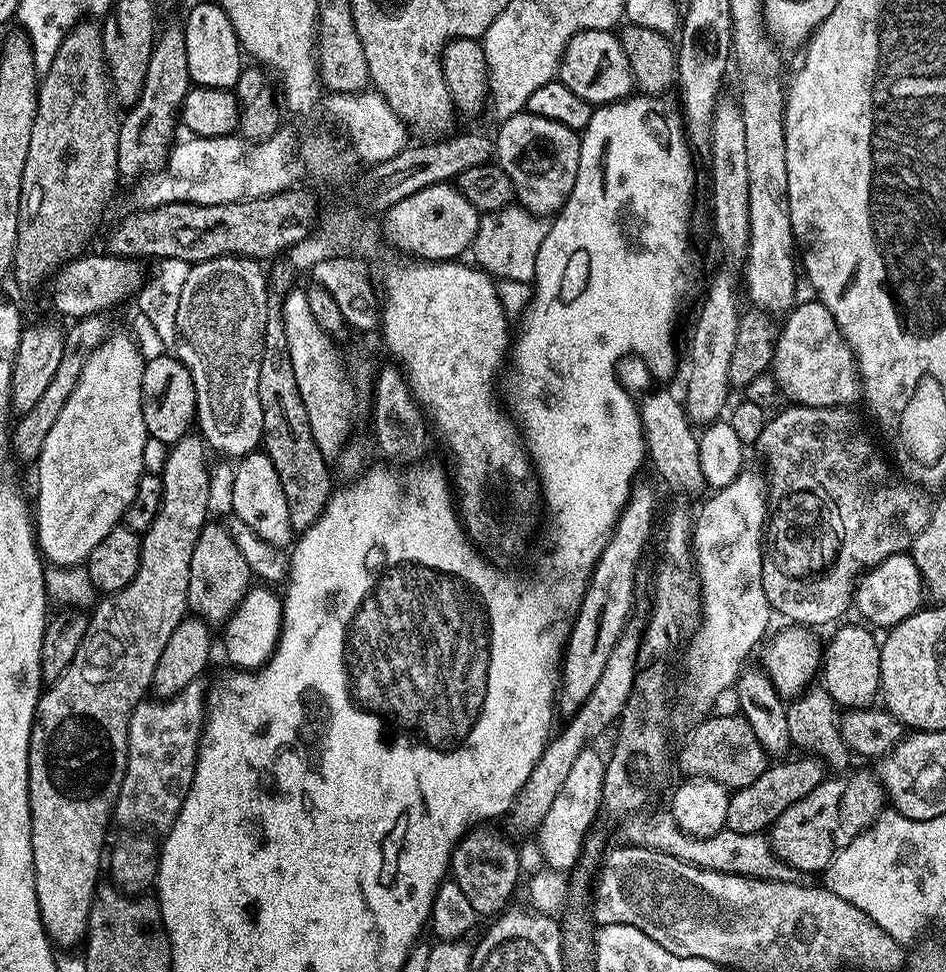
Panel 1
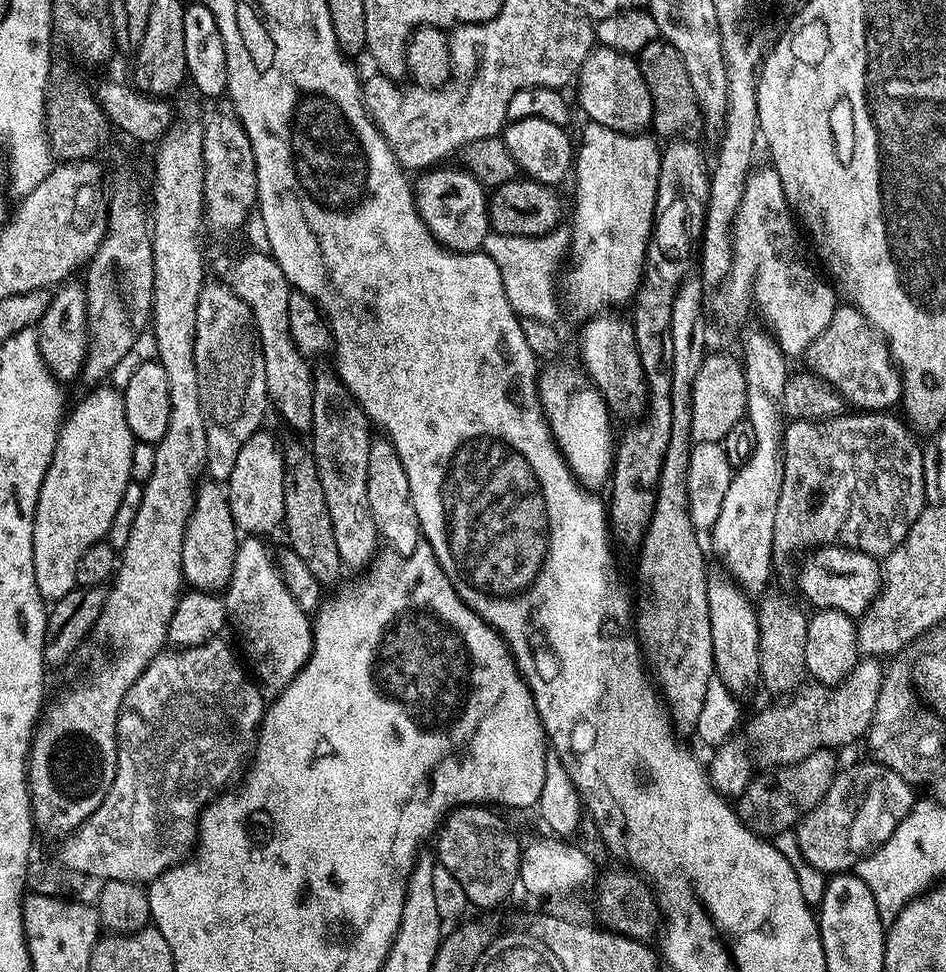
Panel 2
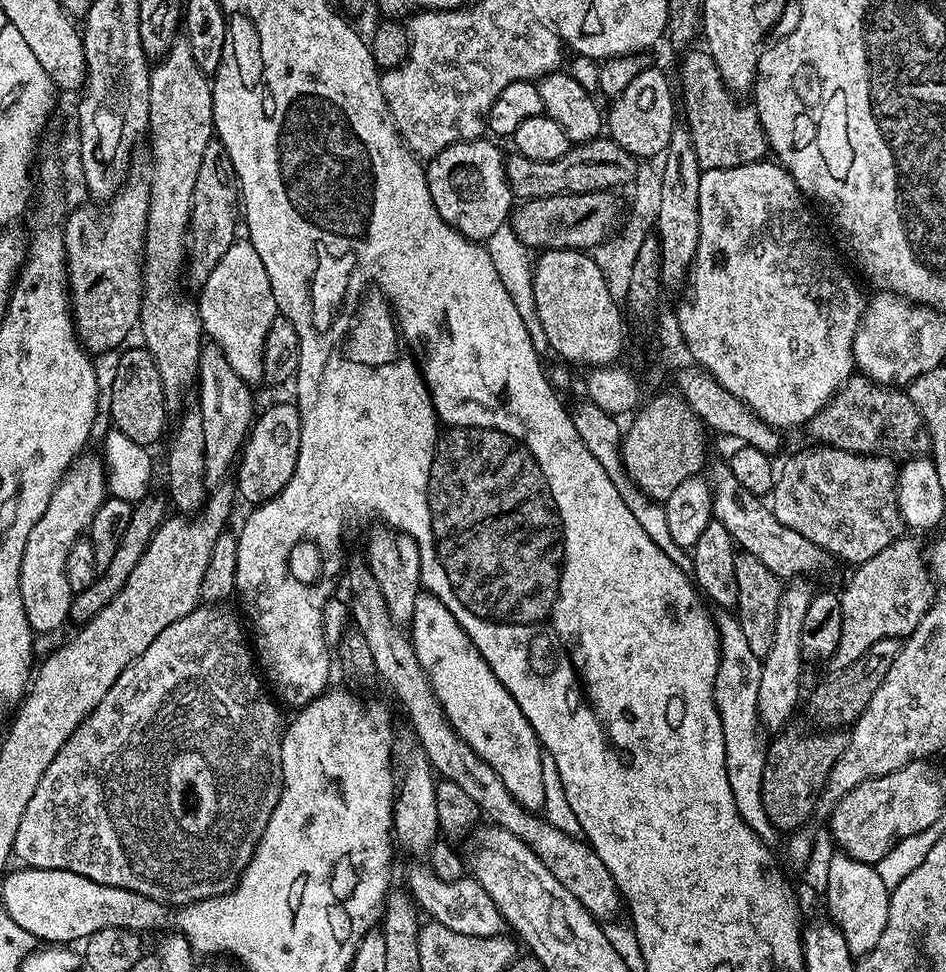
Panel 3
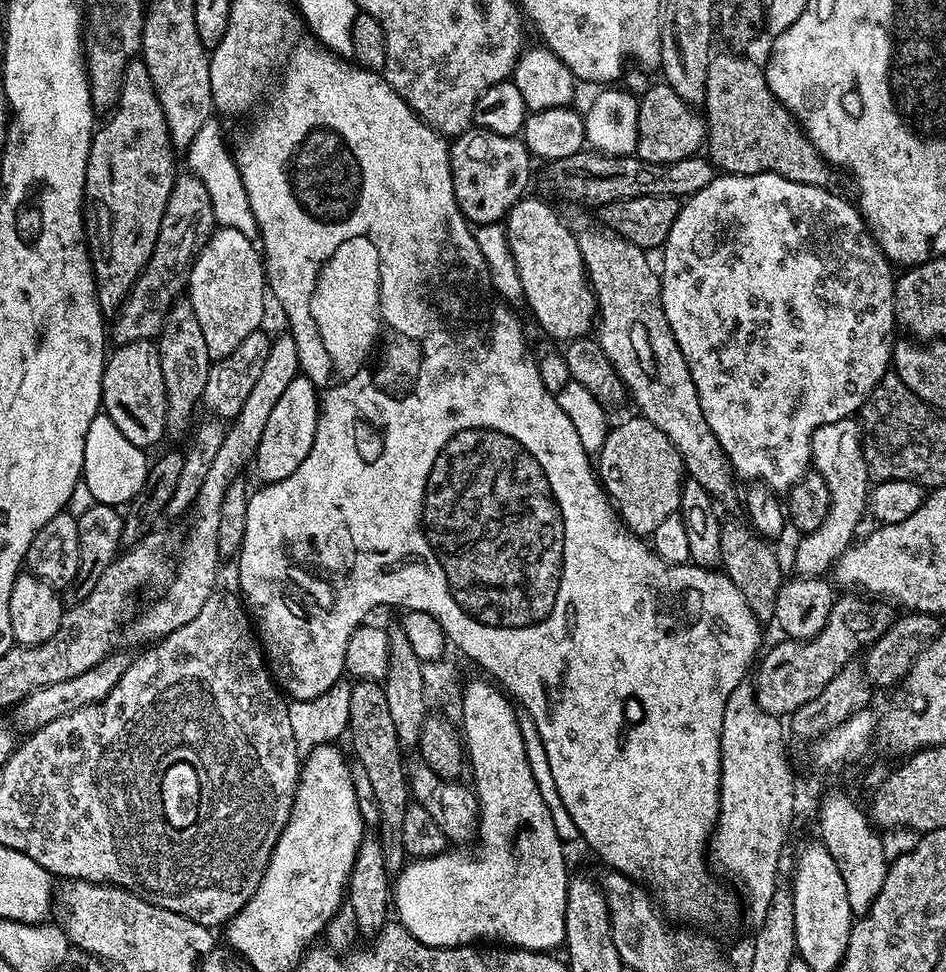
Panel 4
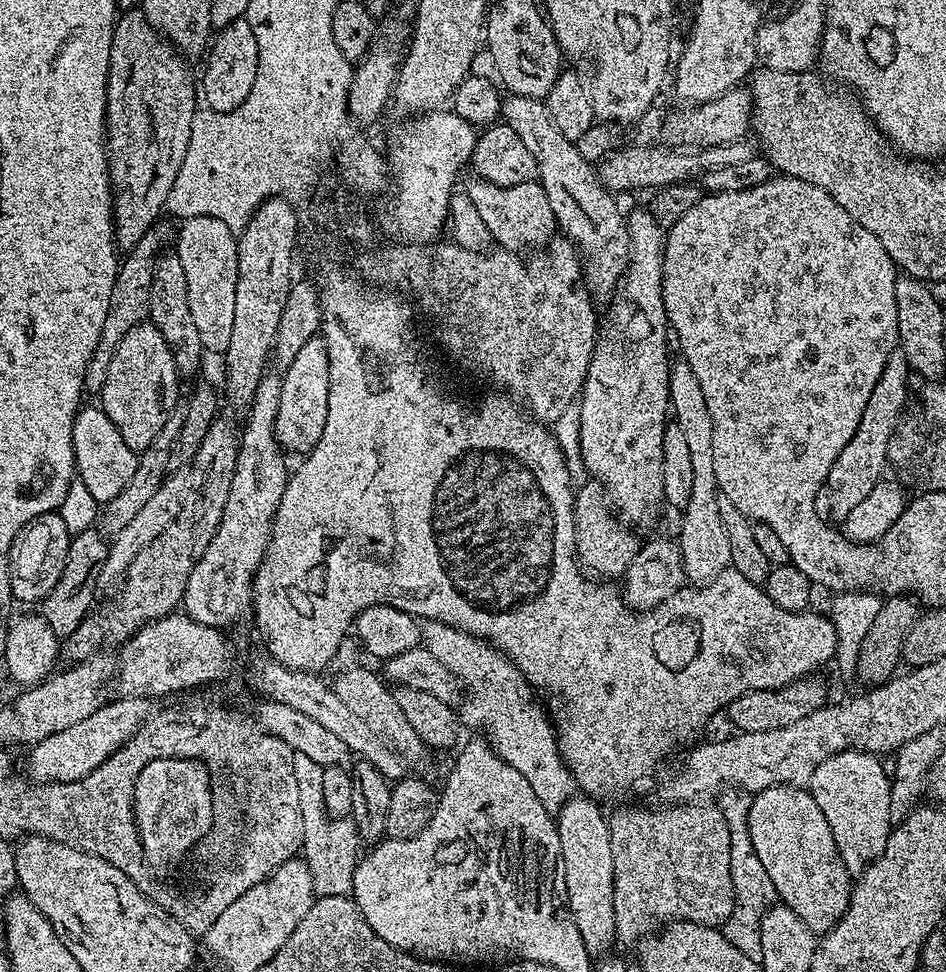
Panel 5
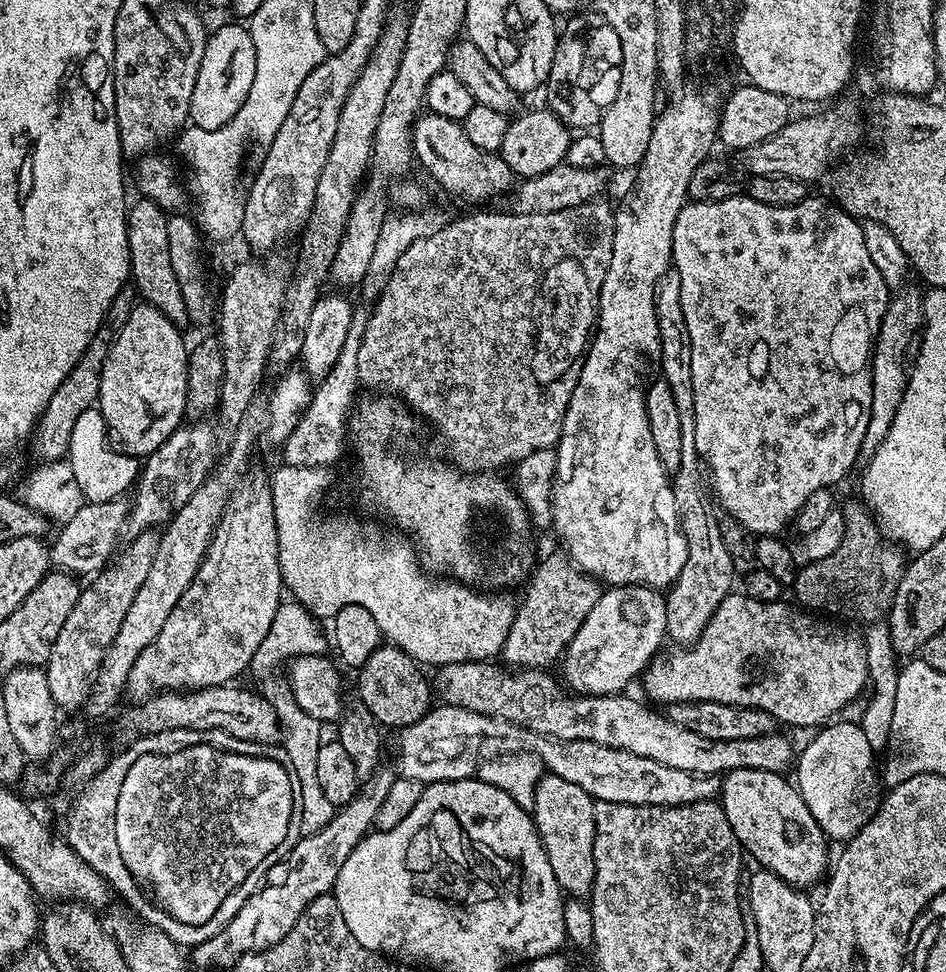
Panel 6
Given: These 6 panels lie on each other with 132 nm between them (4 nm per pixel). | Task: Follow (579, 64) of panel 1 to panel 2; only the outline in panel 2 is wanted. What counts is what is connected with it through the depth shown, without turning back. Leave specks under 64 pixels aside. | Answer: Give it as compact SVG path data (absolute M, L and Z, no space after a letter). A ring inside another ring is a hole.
M603 46L593 47L574 81L576 100L591 123L615 132L640 134L651 125L652 99L646 90L639 63L629 53Z

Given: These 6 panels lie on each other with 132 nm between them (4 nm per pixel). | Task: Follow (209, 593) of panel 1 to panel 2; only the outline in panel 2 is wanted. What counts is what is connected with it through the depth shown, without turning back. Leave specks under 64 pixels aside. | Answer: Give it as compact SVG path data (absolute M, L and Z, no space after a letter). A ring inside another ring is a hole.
M220 482L201 483L196 490L196 501L184 527L182 538L183 579L197 592L223 593L234 574L234 558L238 543L238 529L230 514L228 494Z

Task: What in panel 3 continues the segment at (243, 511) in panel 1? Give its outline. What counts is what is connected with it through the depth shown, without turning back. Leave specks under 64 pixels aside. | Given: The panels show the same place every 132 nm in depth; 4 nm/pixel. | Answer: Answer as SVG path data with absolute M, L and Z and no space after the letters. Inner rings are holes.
M295 403L272 404L261 416L259 413L253 419L234 468L234 484L238 489L239 499L249 500L249 505L255 506L277 496L286 482L290 482L294 466L300 463L299 441L300 411L296 409Z

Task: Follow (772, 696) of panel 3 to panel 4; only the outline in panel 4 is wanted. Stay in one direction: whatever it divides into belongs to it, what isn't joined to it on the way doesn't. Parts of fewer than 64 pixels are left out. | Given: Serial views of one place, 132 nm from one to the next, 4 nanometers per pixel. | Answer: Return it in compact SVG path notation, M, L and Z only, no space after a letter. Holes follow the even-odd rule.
M855 419L839 420L826 426L818 426L812 435L812 463L811 467L826 482L828 491L828 513L826 518L812 532L805 532L796 544L796 576L819 576L825 575L824 571L831 569L836 560L857 539L856 527L863 522L868 512L868 497L870 495L870 477L868 463L864 457L864 442L862 429Z

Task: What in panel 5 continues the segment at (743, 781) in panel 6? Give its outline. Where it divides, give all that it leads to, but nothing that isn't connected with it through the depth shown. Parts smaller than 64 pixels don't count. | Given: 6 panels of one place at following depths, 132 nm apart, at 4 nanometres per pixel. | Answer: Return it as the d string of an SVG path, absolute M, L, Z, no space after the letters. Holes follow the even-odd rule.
M774 786L755 793L748 815L748 833L754 854L766 866L770 882L774 882L779 903L794 910L812 932L829 932L846 910L854 880L838 854L826 814L818 810L811 791Z

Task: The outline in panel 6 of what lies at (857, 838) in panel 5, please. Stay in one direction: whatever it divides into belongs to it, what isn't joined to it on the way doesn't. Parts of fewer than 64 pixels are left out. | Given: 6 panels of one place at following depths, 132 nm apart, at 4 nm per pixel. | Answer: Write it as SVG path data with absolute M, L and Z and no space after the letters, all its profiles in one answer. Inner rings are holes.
M839 720L825 723L815 733L817 736L801 752L799 749L798 759L794 764L794 773L796 772L794 783L802 794L810 814L814 814L814 822L818 822L818 826L824 831L829 841L847 842L853 836L857 836L862 826L872 819L874 811L872 791L876 788L876 780L878 784L878 766L876 770L876 760L872 757L875 756L874 750L870 742L866 742L866 734L862 734L859 723L852 721L851 724L848 720Z

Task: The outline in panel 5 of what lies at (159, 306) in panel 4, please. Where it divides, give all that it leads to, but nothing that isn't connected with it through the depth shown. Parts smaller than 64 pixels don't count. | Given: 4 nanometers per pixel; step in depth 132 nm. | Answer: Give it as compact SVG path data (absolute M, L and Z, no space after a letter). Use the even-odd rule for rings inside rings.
M165 222L153 224L150 230L133 248L127 249L128 256L119 261L114 290L110 290L110 310L106 310L106 322L102 322L102 334L98 334L98 346L94 346L94 354L90 354L90 362L86 362L84 371L84 391L88 394L98 394L106 382L106 370L110 370L110 361L114 358L114 350L118 350L118 342L134 326L148 320L148 303L150 302L150 286L156 265L157 256L161 255L165 246L171 245L174 240L174 228ZM163 244L168 244L164 245ZM161 247L161 248L160 248Z

